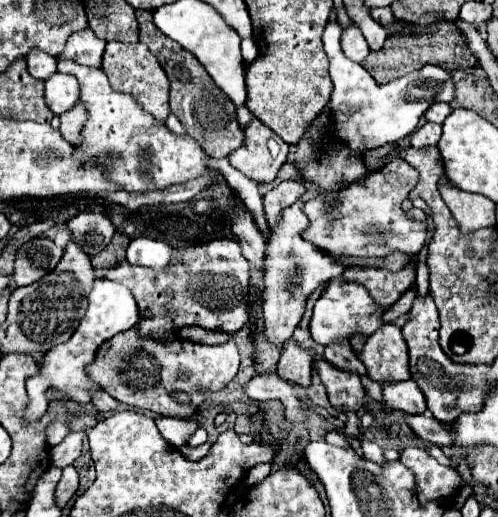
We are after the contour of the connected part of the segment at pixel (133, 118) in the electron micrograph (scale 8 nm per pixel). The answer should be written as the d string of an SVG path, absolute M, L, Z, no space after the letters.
M58 60L58 72L74 74L80 82L80 100L88 110L88 122L82 130L84 144L76 146L74 156L78 162L86 164L88 158L100 158L102 164L94 162L112 182L124 186L130 192L148 192L148 190L164 190L174 184L184 184L190 178L202 176L206 166L202 164L204 150L192 136L176 136L166 124L154 120L148 112L144 112L132 96L124 96L114 92L108 84L108 78L100 68L78 66L70 60Z

